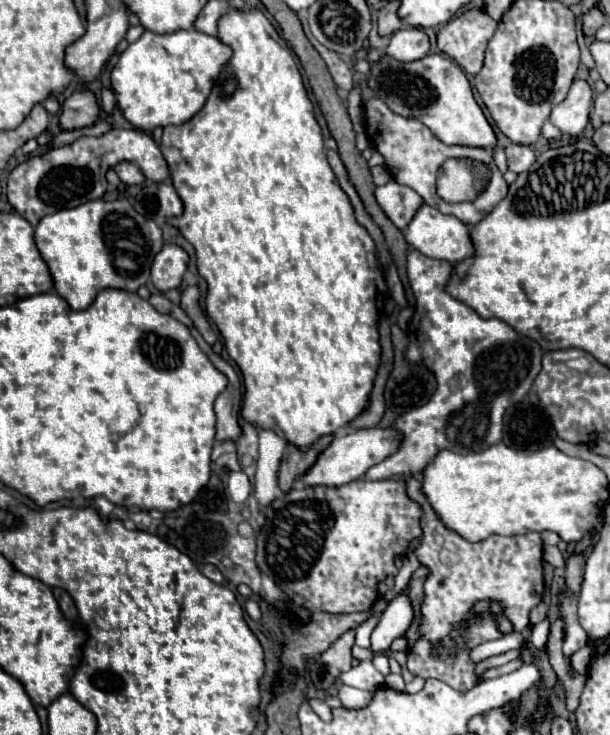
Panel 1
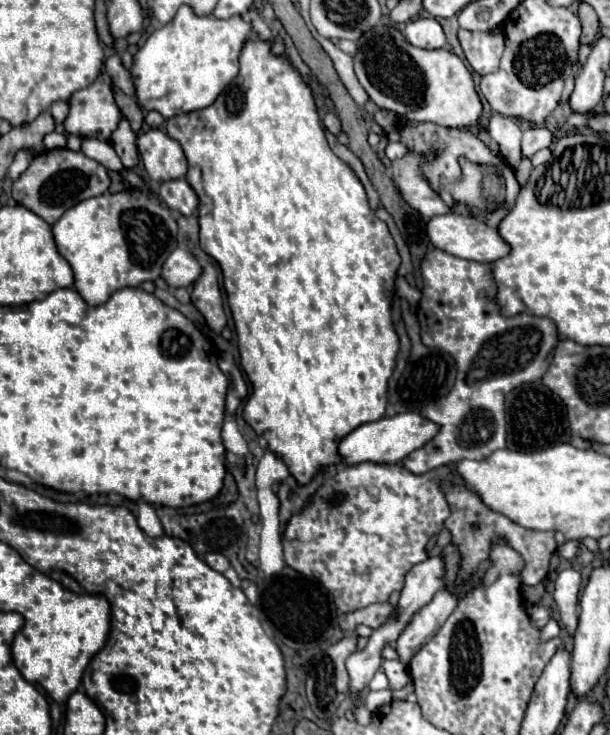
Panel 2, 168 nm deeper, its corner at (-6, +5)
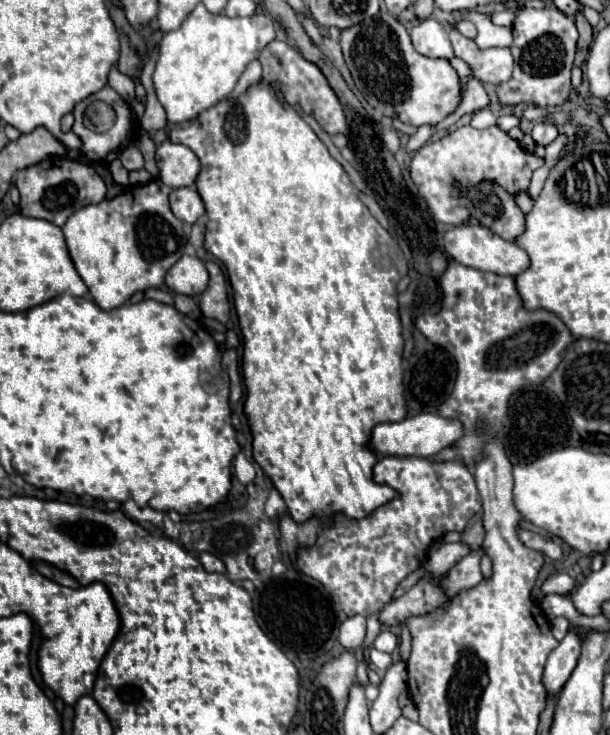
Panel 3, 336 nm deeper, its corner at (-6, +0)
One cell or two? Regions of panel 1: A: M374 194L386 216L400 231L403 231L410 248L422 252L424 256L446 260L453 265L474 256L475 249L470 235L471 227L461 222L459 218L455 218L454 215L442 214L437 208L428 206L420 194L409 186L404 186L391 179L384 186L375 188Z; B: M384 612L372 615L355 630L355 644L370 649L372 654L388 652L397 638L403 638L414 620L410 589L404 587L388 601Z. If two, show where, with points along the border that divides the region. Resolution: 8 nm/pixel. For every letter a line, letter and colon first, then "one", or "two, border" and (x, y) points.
A: two, border (424, 203), (415, 212), (403, 231)
B: two, border (379, 615), (370, 632), (369, 648)

